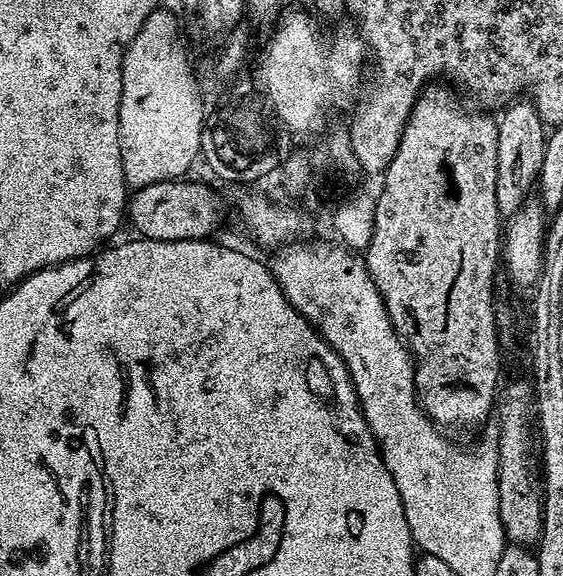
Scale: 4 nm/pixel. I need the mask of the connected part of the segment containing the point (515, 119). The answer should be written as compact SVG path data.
M512 101L503 112L497 118L497 208L500 215L508 220L523 209L525 200L532 197L536 189L541 172L541 156L545 156L547 134L537 108L526 101Z

